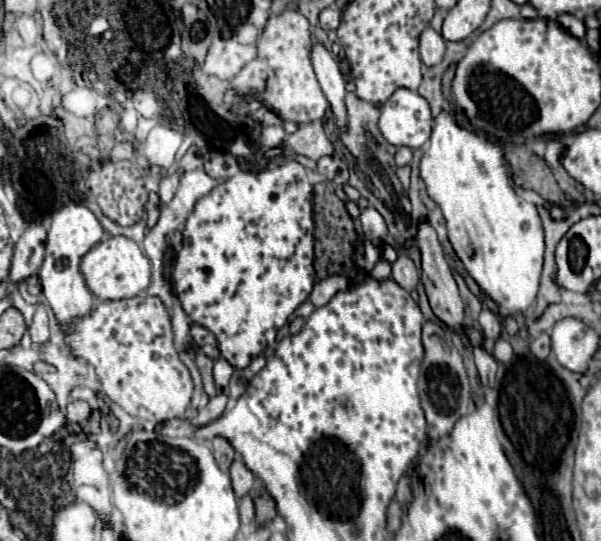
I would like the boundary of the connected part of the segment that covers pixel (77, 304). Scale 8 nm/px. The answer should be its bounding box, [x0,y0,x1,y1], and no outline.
[39,203,103,327]

